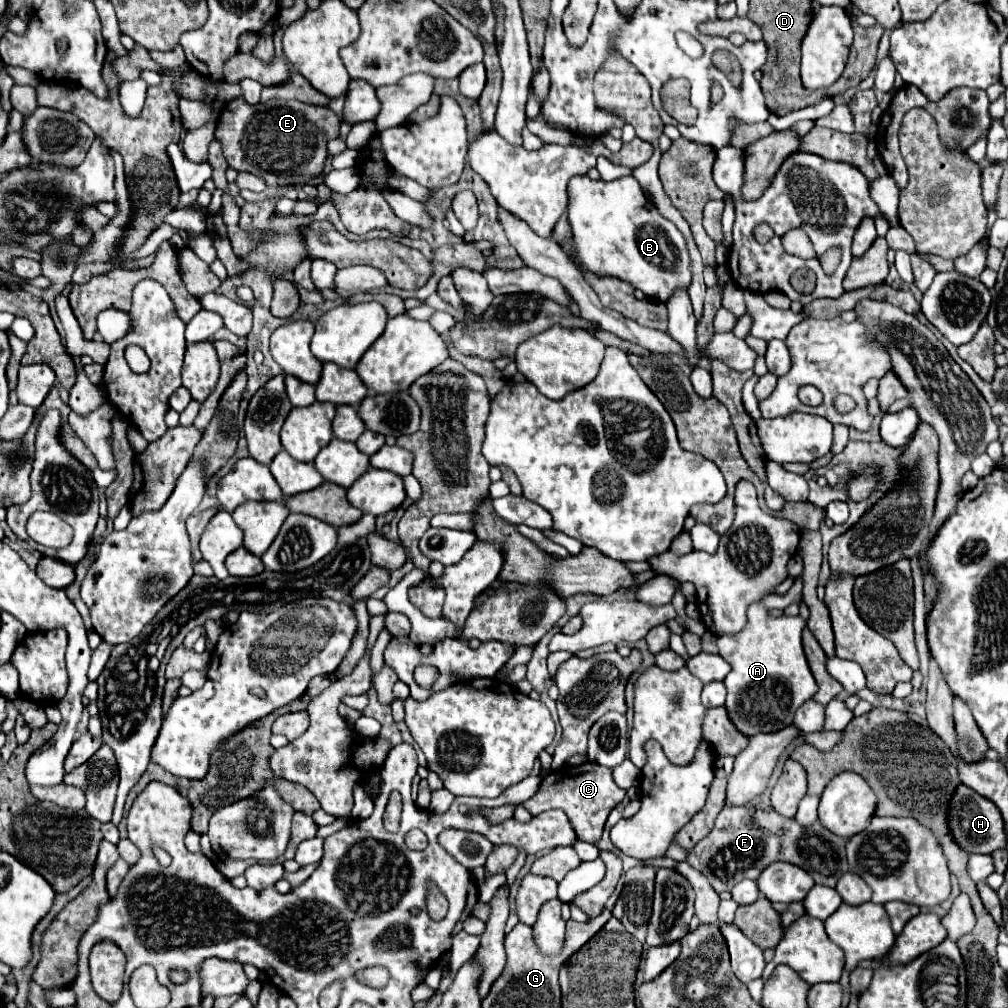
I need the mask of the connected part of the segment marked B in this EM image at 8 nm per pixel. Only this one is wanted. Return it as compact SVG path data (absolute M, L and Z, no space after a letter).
M573 176L569 180L569 208L567 208L569 224L575 234L577 260L587 270L601 276L615 276L631 282L637 290L643 290L645 296L665 302L669 294L677 286L689 286L689 256L685 248L685 240L673 222L665 220L655 204L645 196L639 182L633 176L623 176L611 182L591 180L589 176Z

